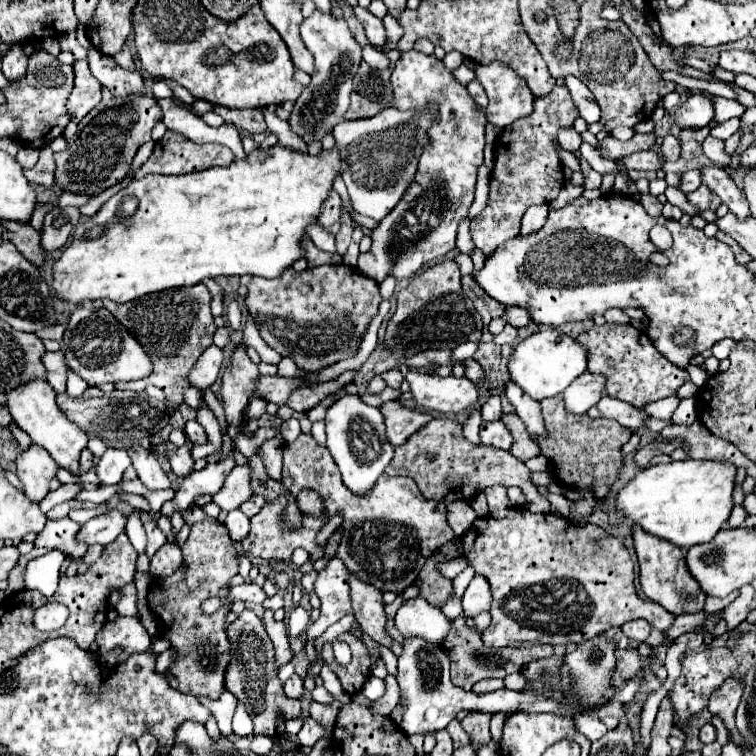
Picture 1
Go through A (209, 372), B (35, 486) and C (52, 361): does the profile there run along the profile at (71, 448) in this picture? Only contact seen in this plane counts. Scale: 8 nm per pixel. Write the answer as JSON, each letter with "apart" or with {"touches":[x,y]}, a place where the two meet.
{"A":"apart","B":{"touches":[46,451]},"C":{"touches":[51,386]}}

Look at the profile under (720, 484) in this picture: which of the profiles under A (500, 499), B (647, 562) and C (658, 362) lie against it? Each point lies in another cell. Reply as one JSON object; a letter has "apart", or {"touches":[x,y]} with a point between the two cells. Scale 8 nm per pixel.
{"A":"apart","B":{"touches":[660,538]},"C":"apart"}

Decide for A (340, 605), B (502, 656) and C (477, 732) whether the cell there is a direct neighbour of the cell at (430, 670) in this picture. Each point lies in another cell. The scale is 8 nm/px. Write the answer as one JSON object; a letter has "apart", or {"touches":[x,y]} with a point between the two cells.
{"A":"apart","B":{"touches":[458,685]},"C":{"touches":[481,711]}}

